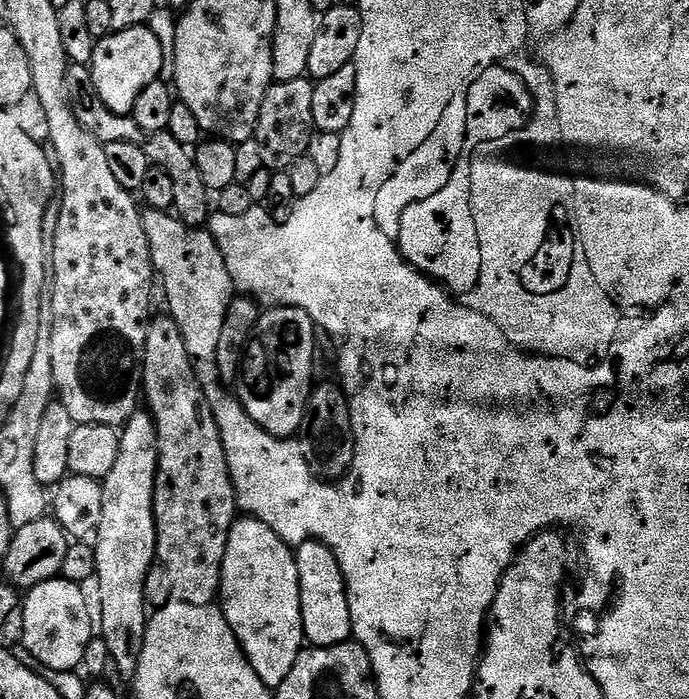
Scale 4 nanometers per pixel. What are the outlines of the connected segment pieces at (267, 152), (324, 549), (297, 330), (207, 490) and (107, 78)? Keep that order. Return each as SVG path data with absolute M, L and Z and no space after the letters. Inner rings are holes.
M301 78L273 82L262 98L262 108L258 110L255 141L260 151L260 163L272 172L285 171L295 159L305 155L314 131L312 110L314 108L314 84L311 79Z
M307 540L295 549L294 555L298 566L305 641L314 648L329 648L349 643L353 639L350 606L338 558L334 558L332 551L321 540Z
M272 306L267 310L261 311L243 349L245 388L235 389L234 395L244 408L245 415L263 432L292 438L300 431L308 395L314 387L312 359L316 356L318 329L301 308Z
M161 314L161 316L153 315L148 322L146 342L144 343L144 362L142 365L142 396L145 401L148 399L146 408L151 415L157 432L157 472L156 485L153 488L153 514L156 519L156 560L159 566L161 564L164 567L164 576L168 579L169 586L172 587L171 595L175 599L187 604L193 604L194 606L215 605L220 590L220 571L222 570L222 562L224 561L228 532L237 519L238 505L236 503L236 494L232 491L232 476L228 472L228 463L224 457L224 448L220 445L220 431L216 425L215 418L212 417L211 411L206 410L205 389L202 387L193 362L188 356L184 339L180 333L180 327L167 314Z
M144 26L134 28L121 28L109 31L109 36L104 36L95 41L92 50L92 63L90 73L92 75L92 85L96 88L96 97L100 99L110 111L119 116L131 116L134 110L134 102L138 102L138 94L146 90L155 80L161 79L162 73L166 68L166 48L160 45L160 40Z

